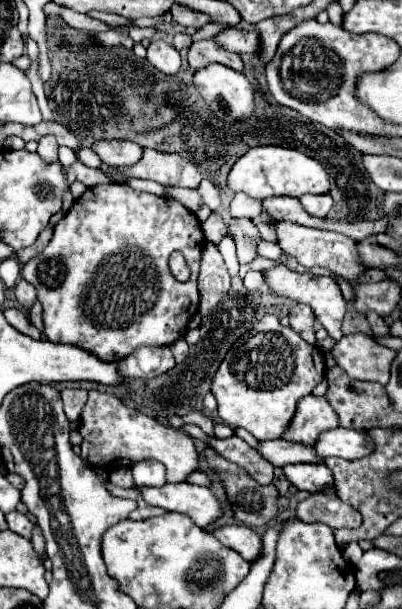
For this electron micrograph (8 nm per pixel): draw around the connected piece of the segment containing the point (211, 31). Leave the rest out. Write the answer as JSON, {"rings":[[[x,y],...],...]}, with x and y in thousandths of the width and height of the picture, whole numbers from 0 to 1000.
{"rings":[[[520,38],[502,48],[475,53],[473,61],[480,69],[530,62],[552,51],[552,43],[555,39]]]}

